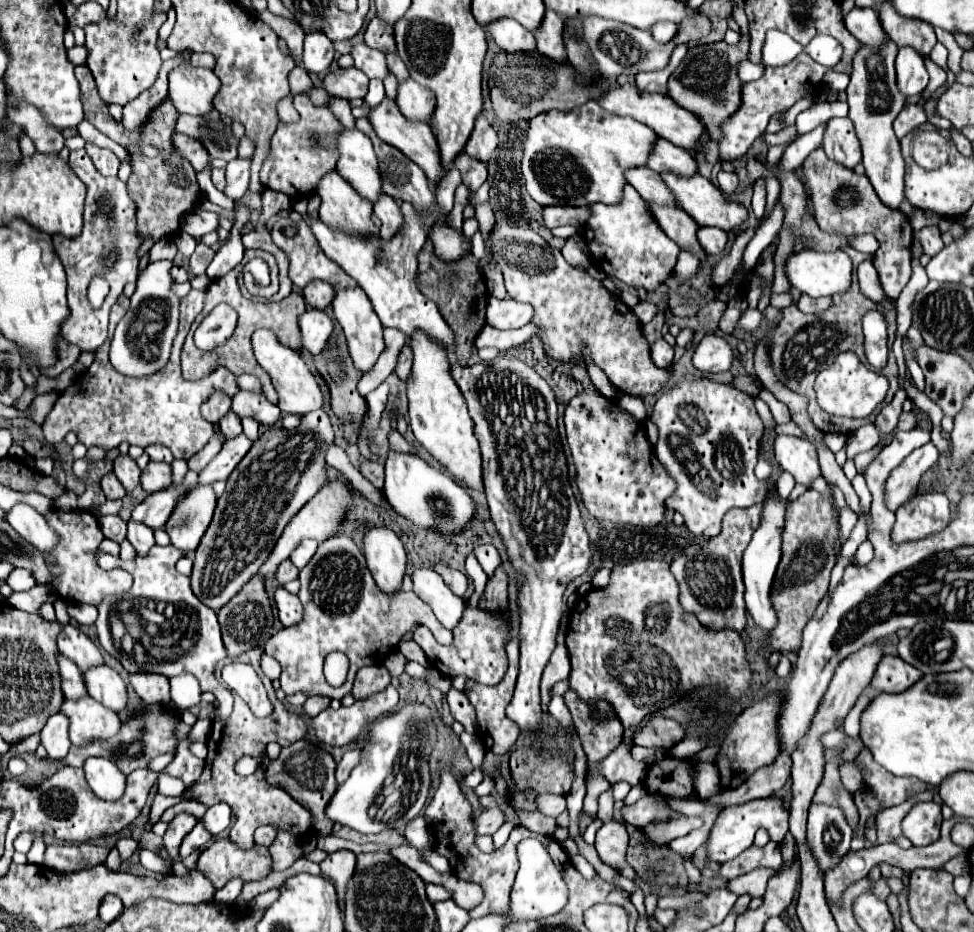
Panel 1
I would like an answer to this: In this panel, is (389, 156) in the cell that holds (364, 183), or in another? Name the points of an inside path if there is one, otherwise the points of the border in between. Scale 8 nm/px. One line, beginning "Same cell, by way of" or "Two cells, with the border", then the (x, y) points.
Two cells, with the border (354, 126), (366, 134), (372, 141), (374, 152), (378, 159), (383, 193)

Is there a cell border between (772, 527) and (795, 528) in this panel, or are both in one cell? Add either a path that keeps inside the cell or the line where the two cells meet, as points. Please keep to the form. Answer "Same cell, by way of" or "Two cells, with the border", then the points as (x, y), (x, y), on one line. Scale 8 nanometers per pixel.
Two cells, with the border (774, 607), (773, 583), (781, 560), (781, 543), (783, 540), (783, 529), (785, 528), (785, 511), (788, 507), (789, 502)

